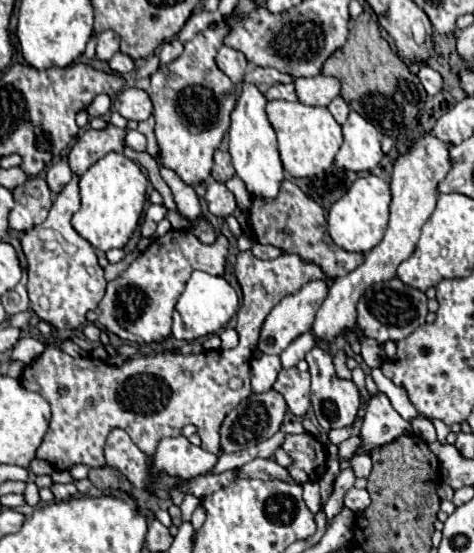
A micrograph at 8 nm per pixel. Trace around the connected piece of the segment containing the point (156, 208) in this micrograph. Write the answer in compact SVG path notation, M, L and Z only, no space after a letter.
M151 203L149 209L145 211L145 217L143 217L141 235L143 235L143 237L153 237L155 229L157 229L157 223L159 223L161 219L165 219L165 215L167 215L165 205L155 205L155 203Z

